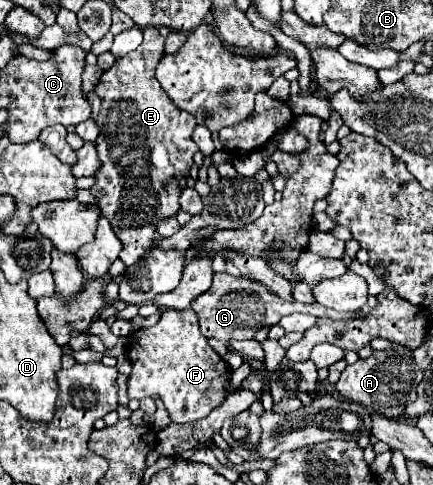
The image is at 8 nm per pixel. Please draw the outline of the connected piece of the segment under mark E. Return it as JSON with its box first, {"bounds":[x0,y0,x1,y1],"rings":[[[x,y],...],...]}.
{"bounds":[90,28,198,266],"rings":[[[144,28],[144,42],[134,52],[118,58],[94,88],[94,94],[102,100],[102,110],[96,120],[100,128],[96,150],[102,166],[94,174],[96,182],[90,194],[124,244],[120,260],[126,266],[136,264],[142,254],[152,248],[158,222],[178,214],[180,184],[176,174],[186,178],[194,164],[192,158],[198,152],[192,140],[192,132],[198,126],[196,118],[178,110],[154,76],[162,56],[164,38],[158,28]]]}

